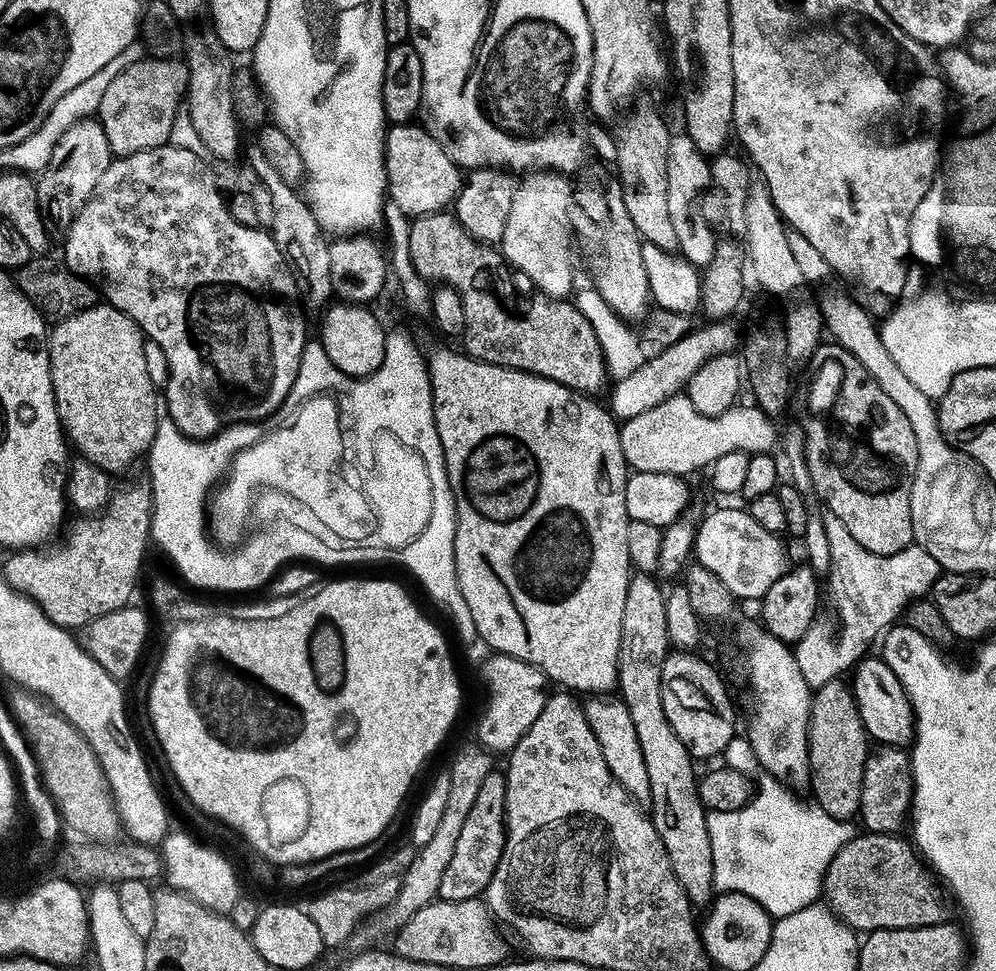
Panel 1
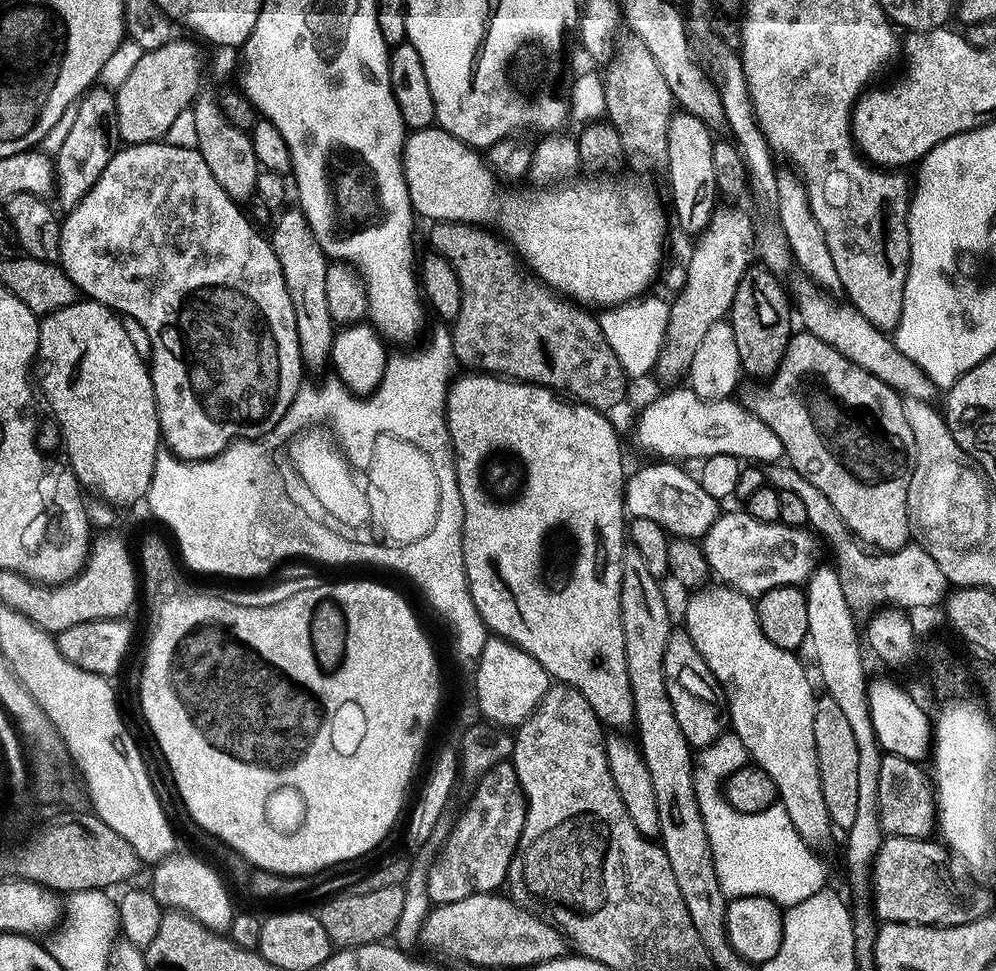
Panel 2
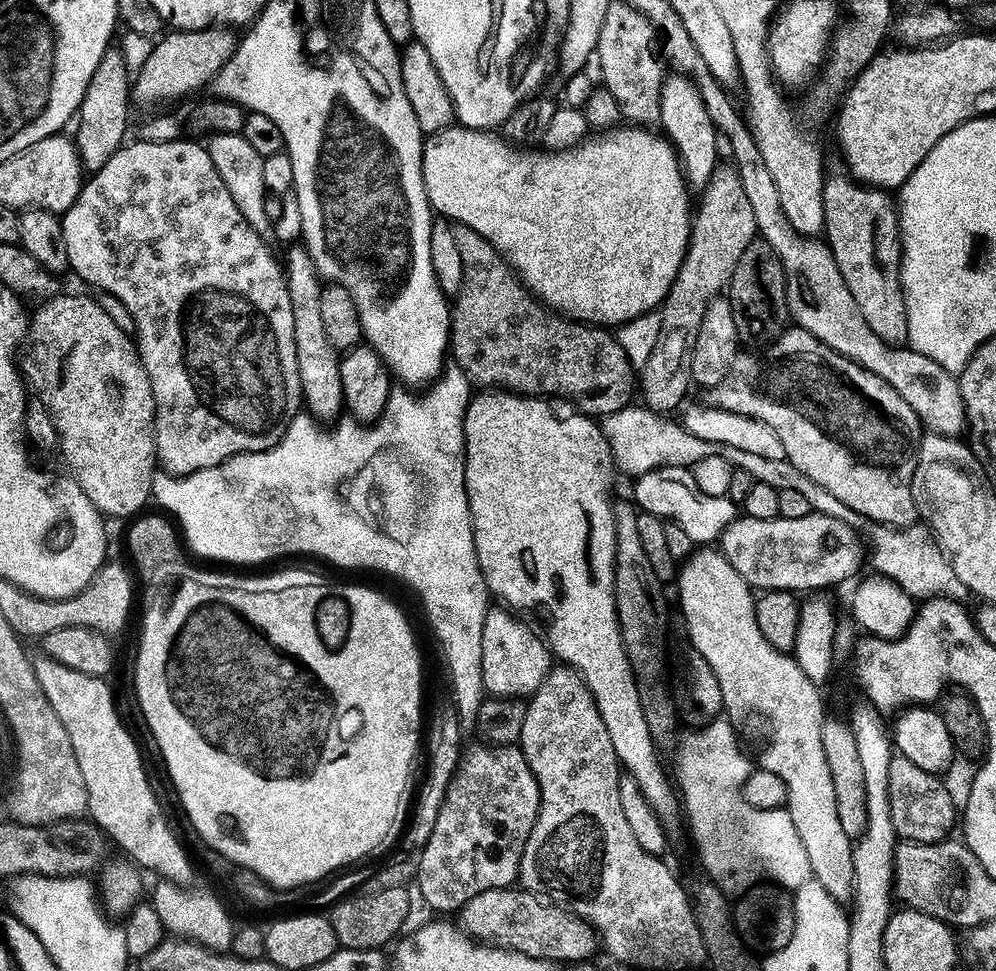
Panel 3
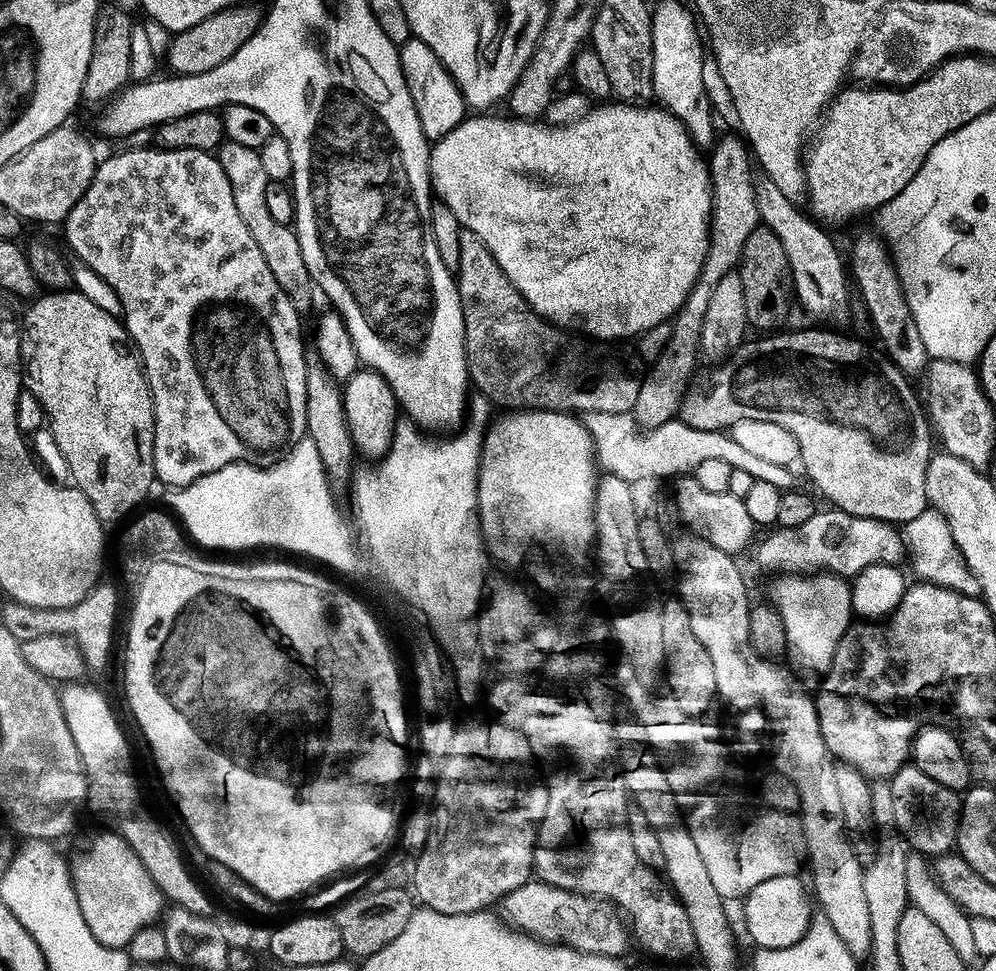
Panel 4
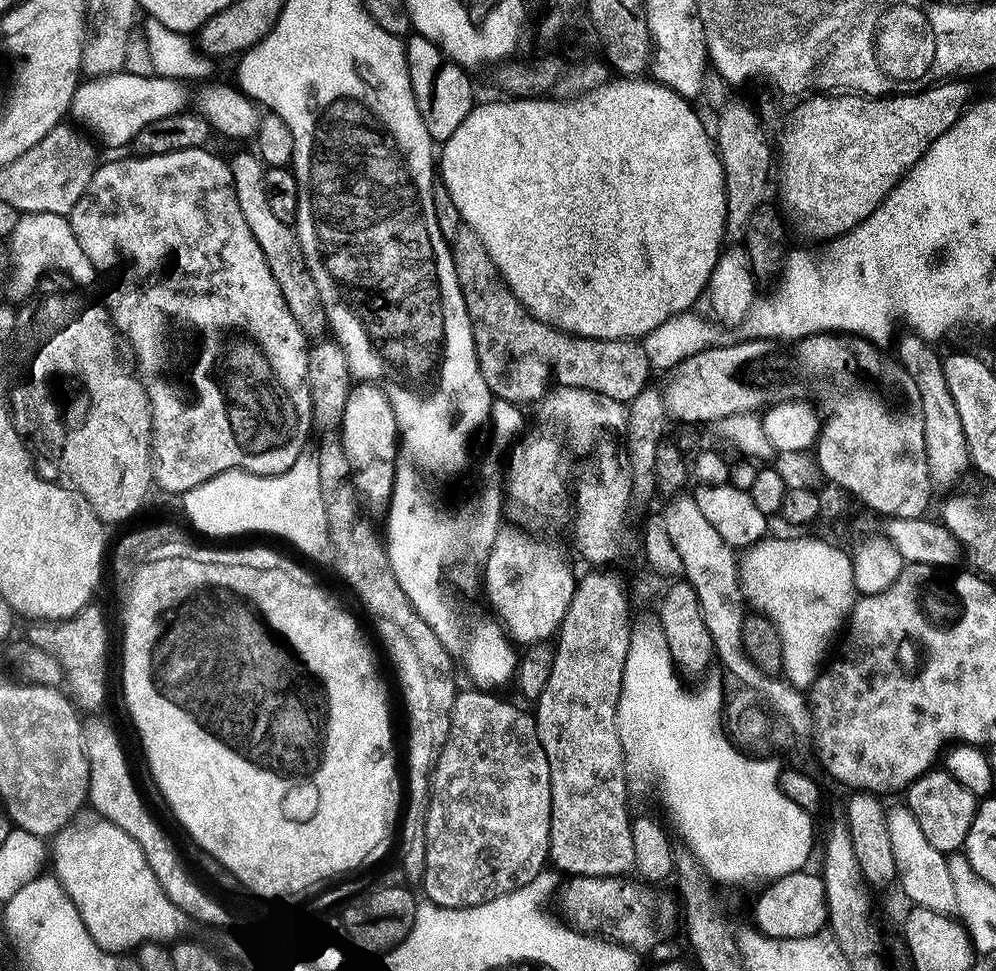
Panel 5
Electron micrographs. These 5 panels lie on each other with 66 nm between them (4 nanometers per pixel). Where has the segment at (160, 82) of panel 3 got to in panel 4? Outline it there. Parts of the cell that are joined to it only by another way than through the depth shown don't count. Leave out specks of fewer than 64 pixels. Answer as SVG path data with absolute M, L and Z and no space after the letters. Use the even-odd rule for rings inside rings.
M238 2L232 8L218 10L218 14L210 14L210 18L202 18L198 26L190 26L184 32L177 32L171 37L167 47L166 60L173 73L181 76L202 74L206 70L214 70L214 66L222 66L226 58L234 58L264 21L265 9L256 4Z

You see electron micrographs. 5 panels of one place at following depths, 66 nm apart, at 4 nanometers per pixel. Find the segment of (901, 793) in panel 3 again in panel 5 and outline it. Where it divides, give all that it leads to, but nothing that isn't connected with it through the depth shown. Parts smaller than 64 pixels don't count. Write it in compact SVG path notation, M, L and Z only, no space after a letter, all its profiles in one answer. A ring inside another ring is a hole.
M929 770L908 785L906 807L914 816L914 821L918 822L923 837L934 846L935 850L943 854L958 852L963 849L964 839L970 830L970 822L976 813L978 802L972 791L963 788L947 771L936 771Z

